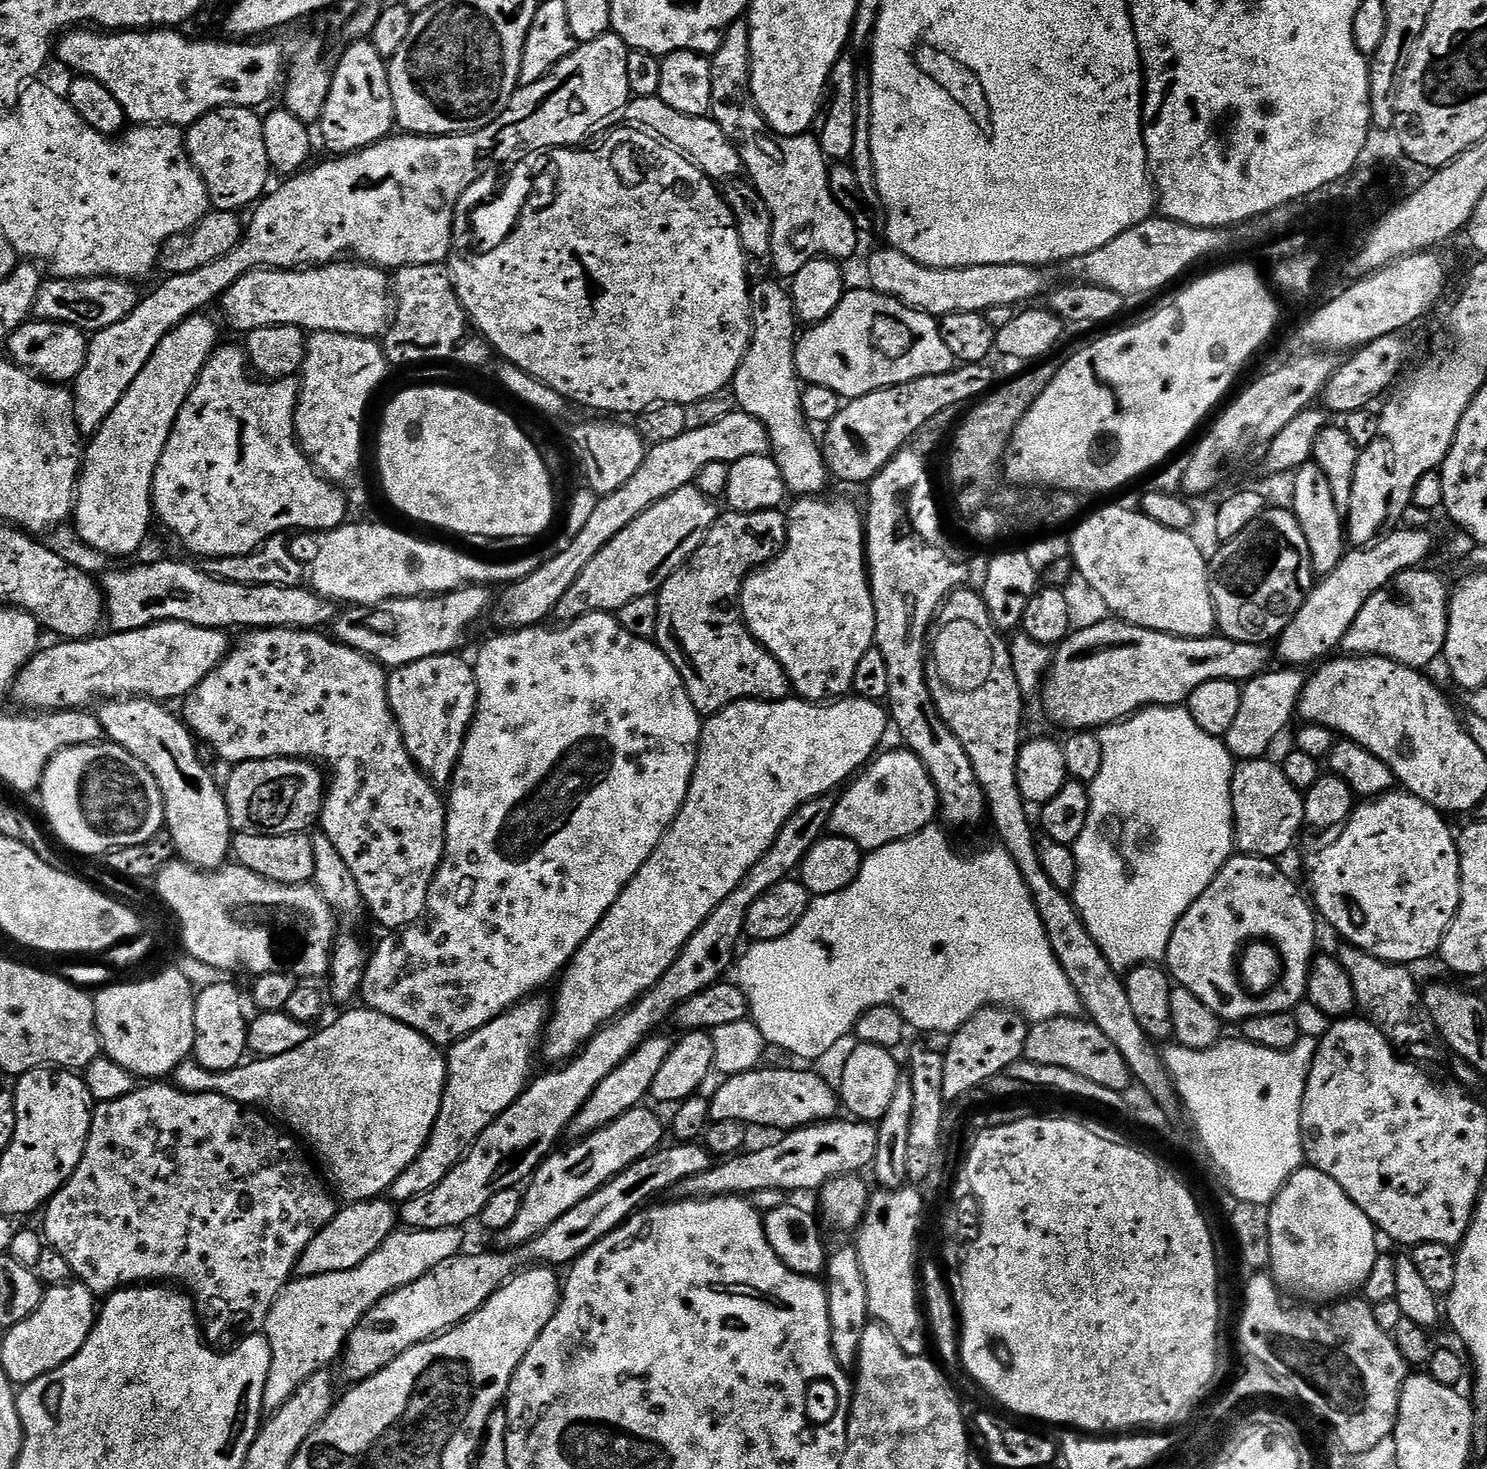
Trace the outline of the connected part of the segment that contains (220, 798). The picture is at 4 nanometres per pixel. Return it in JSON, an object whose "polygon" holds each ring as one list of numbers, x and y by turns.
{"polygon":[[108,698,99,705,98,715,100,718,100,725,104,727,104,735,107,737,111,743,121,744,123,748,126,749,130,754,134,754,134,758,138,758,142,763,144,763,150,771,152,771,152,776,158,782,160,787,160,793,164,799,164,822,166,825,166,832,172,835,172,844,176,847,175,855,179,859,183,860,186,864,193,864,194,867,201,870,215,870,218,868,223,868,226,861,230,856,230,849,232,846,232,837,234,835,232,831,232,823,230,822,230,814,228,813,228,803,224,800,224,793,222,791,221,785,216,785,216,780,214,777,208,773,208,768,206,765,200,761,201,749,198,747,197,741,192,735,192,729,184,723,183,719,179,715,176,716,172,712,167,712,165,705,163,703,157,702,155,700,150,700,147,698]]}

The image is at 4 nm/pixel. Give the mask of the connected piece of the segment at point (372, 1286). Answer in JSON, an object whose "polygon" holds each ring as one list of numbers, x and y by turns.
{"polygon":[[463,1227,459,1228,439,1228,438,1230,397,1230,366,1258,354,1270,338,1270,334,1274,322,1274,321,1276,301,1276,293,1279,284,1287,282,1293,274,1302,270,1314,266,1318,262,1329,263,1335,267,1336,272,1351,272,1361,270,1362,270,1374,266,1382,264,1391,264,1412,271,1414,276,1412,298,1390,306,1378,315,1372,323,1372,328,1364,337,1363,338,1357,344,1351,344,1343,348,1341,348,1336,354,1330,354,1326,360,1323,361,1318,371,1310,382,1298,386,1298,394,1290,402,1286,410,1286,410,1282,418,1282,430,1270,434,1270,446,1258,454,1258,465,1251]]}

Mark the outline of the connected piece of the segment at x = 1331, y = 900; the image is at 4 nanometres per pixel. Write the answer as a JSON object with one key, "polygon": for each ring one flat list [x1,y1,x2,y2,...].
{"polygon":[[1393,790,1384,793,1379,798,1368,798,1357,803,1348,819,1344,821,1342,827,1335,833,1336,836,1325,848,1320,848,1317,852,1312,852,1305,862,1304,868,1308,871,1308,884,1312,887,1310,900,1315,911,1353,948,1360,948,1363,952,1368,952,1374,958,1385,960,1391,964,1402,964,1413,966,1419,960,1424,960,1427,956,1435,957,1440,950,1440,943,1444,941,1444,936,1448,932,1448,927,1456,916,1456,911,1460,905,1460,850,1457,837,1452,836,1448,829,1445,817,1434,806,1422,802,1422,798,1412,795,1407,790]]}

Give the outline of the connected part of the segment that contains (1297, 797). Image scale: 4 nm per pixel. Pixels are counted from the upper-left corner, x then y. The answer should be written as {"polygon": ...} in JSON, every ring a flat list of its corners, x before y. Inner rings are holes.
{"polygon":[[1272,758,1258,760,1242,760,1235,765,1232,773,1232,826,1234,844,1245,856,1265,856,1268,860,1276,860,1284,856,1292,848,1292,843,1300,836,1300,827,1305,827,1304,798,1301,789,1296,788,1286,778,1283,767]]}

